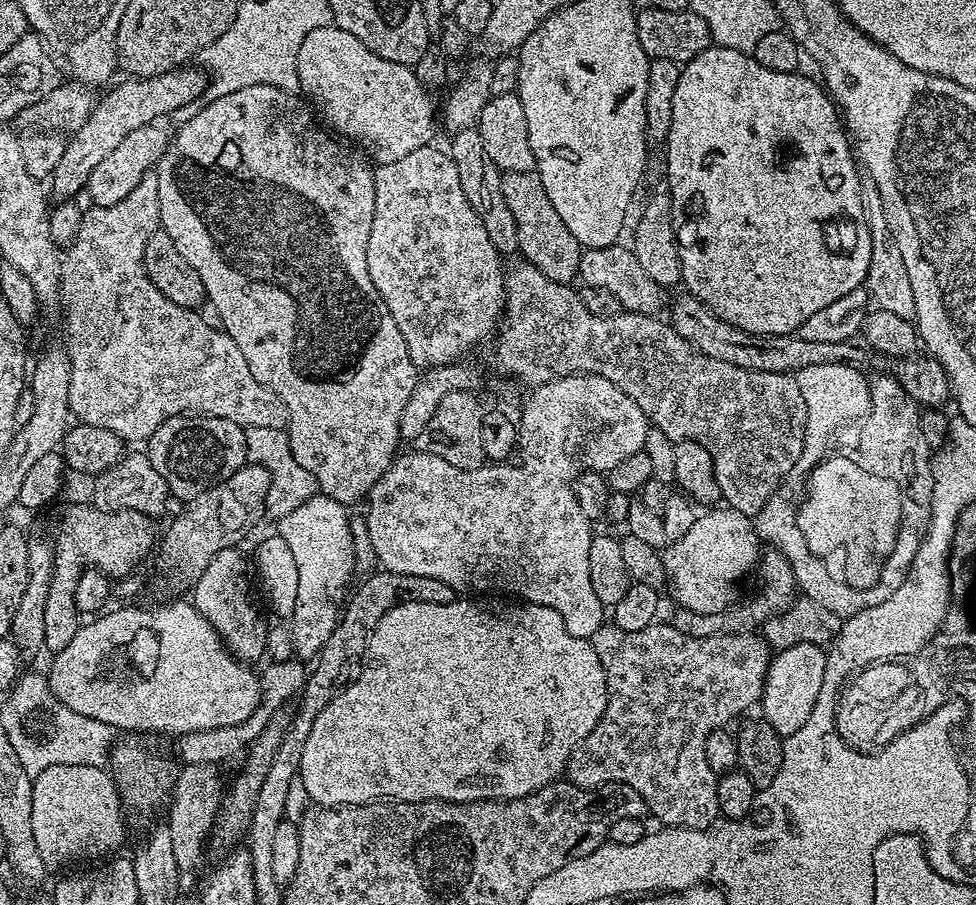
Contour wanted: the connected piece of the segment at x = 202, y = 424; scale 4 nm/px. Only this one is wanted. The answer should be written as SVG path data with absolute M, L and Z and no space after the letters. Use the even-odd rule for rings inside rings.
M199 414L175 416L162 422L146 441L146 455L154 470L166 478L169 493L180 502L192 500L202 490L221 484L249 463L246 431L241 425L226 418Z

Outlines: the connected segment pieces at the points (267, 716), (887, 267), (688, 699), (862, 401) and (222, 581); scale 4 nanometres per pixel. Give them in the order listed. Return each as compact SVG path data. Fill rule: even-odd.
M299 658L291 659L276 660L273 664L266 665L264 672L259 673L260 704L254 710L254 714L250 714L250 718L246 718L246 722L238 722L236 726L222 726L214 730L198 730L179 737L175 743L177 744L175 755L178 757L179 763L181 765L214 764L220 766L223 765L223 760L228 760L231 756L238 755L237 757L239 757L248 745L254 742L254 738L258 738L258 734L262 734L262 730L266 730L272 717L283 709L280 707L287 700L295 701L304 691L304 683L308 681L309 669L306 667L305 661Z
M867 174L860 178L860 197L864 211L864 224L870 234L870 270L866 287L871 303L882 310L890 310L902 318L912 320L914 310L914 290L910 287L910 274L898 251L898 242L894 242L894 234L890 234L890 226L886 222L886 214L882 210L882 196L878 194L878 186L874 186L874 178Z
M657 622L646 626L646 630L634 630L627 632L615 626L605 626L598 629L590 638L594 650L598 654L598 662L602 662L602 670L606 670L606 686L608 687L608 701L606 710L594 726L591 734L581 742L581 744L572 751L572 757L568 760L566 769L566 778L574 786L583 788L601 788L603 784L625 784L638 794L646 802L649 813L660 819L661 825L670 828L689 828L690 830L702 830L709 828L710 825L721 819L720 803L716 793L716 781L718 776L712 772L710 765L706 762L705 745L706 738L710 732L731 725L730 722L739 712L747 710L751 704L759 705L764 695L764 679L768 674L768 665L770 663L770 651L762 641L756 637L756 634L748 632L734 632L731 634L721 634L711 636L710 638L690 638L690 634L682 634L682 630L672 627L668 622Z
M823 364L822 366L806 366L795 373L798 390L802 390L802 398L806 398L806 438L802 446L802 454L798 454L797 469L802 470L813 462L825 459L829 455L828 443L832 435L847 420L859 421L867 416L870 410L869 377L863 372L854 370L849 364Z
M235 547L214 554L210 566L202 570L202 578L194 585L190 600L196 605L198 614L202 614L202 618L206 618L210 626L214 626L216 633L239 659L253 662L263 654L264 647L268 644L268 628L264 625L264 616L260 613L259 606L256 605L254 572L250 567L249 557L247 560L240 551L239 547Z

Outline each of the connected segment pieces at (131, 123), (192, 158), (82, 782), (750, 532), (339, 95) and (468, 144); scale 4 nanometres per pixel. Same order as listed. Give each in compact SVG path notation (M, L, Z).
M192 67L173 68L172 71L157 76L124 78L117 88L109 87L109 92L97 99L90 118L76 125L75 132L67 137L62 158L58 161L58 166L54 166L50 177L51 195L56 195L57 201L73 199L78 190L87 188L94 166L98 166L102 158L107 158L118 147L118 142L126 138L126 134L134 134L134 130L142 126L155 124L161 119L159 116L168 116L187 104L195 105L195 100L205 95L206 76L199 67Z
M247 86L243 87L242 90L236 90L234 93L222 94L222 98L208 100L205 105L205 108L197 107L195 109L197 112L177 132L174 132L174 135L169 139L168 149L164 151L160 161L156 163L154 171L158 178L160 228L166 234L170 234L170 238L174 242L174 250L178 250L178 254L182 254L182 258L186 258L186 262L190 266L194 266L194 271L198 274L198 278L202 278L207 303L214 310L218 310L220 328L230 338L234 338L234 346L238 346L238 350L242 350L242 358L246 358L246 366L250 366L250 374L254 374L254 378L258 378L258 382L262 382L267 388L274 390L274 394L278 394L278 398L282 398L282 402L288 411L288 427L286 431L290 442L290 450L294 454L294 462L298 462L298 466L303 466L305 470L310 470L310 474L314 474L316 487L323 495L334 498L339 504L353 506L352 504L358 503L359 500L363 501L367 497L368 491L376 485L378 478L382 478L382 474L386 474L386 470L396 459L398 455L396 447L401 447L402 444L400 438L402 410L406 410L406 402L410 402L410 394L414 394L414 386L418 379L418 369L410 358L410 350L406 350L406 338L402 338L402 330L398 330L398 325L394 323L394 317L390 314L390 310L386 310L386 302L382 302L382 294L378 294L374 281L370 278L370 270L366 266L366 242L370 242L370 226L374 222L376 173L373 165L351 143L337 138L327 127L324 127L325 129L320 128L321 121L314 115L313 109L295 92L287 92L284 89L279 89L278 86Z
M50 766L36 776L32 783L31 806L33 807L34 842L47 871L58 870L82 860L96 860L114 851L124 840L124 815L120 795L111 773L94 766Z
M712 506L701 511L690 530L669 543L662 555L666 584L672 587L677 605L694 614L719 616L737 599L736 583L757 567L762 541L756 535L753 517L727 506Z
M332 22L311 30L303 39L298 52L297 74L300 79L299 91L311 101L315 111L325 121L328 119L327 123L345 141L355 145L365 157L371 158L377 165L398 162L398 158L406 158L406 154L414 154L414 150L427 148L433 143L432 135L436 128L438 132L438 104L432 101L432 96L428 93L431 91L418 79L409 65L390 62L374 54L370 46L358 42L358 38L350 34L350 30L337 28Z
M476 128L462 130L451 137L450 155L458 170L458 182L462 182L462 194L466 194L466 202L474 206L474 214L482 218L482 226L486 226L486 234L490 234L490 242L500 253L515 253L518 249L518 222L514 222L514 213L506 202L506 194L502 194L502 175L500 167L486 154L486 146L482 146L482 138Z

